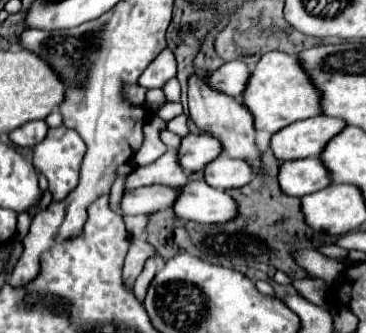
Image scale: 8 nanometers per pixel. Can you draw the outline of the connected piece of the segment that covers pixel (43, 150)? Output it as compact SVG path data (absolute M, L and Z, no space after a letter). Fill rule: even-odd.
M64 125L56 127L56 129L48 129L48 135L44 137L44 141L40 141L34 147L34 167L42 175L46 175L48 191L52 193L54 201L62 201L78 185L80 163L84 159L84 153L86 153L86 145L84 145L82 137Z

